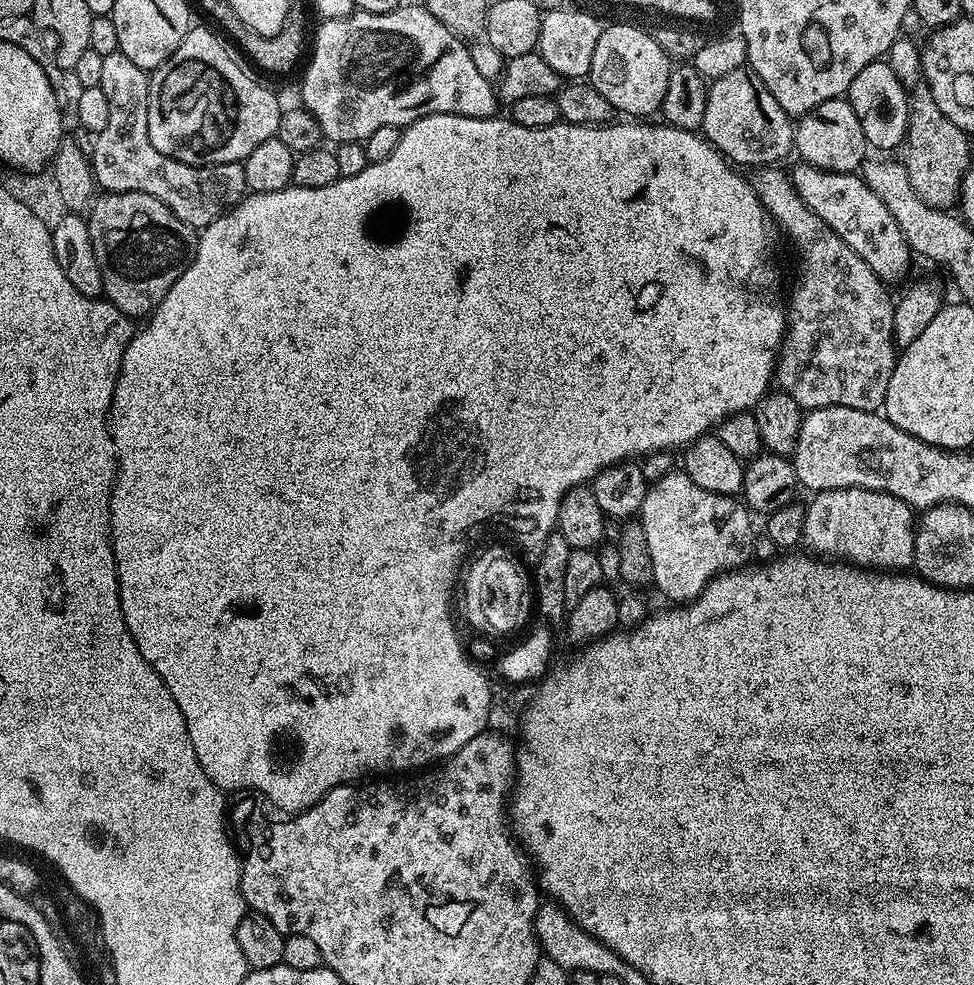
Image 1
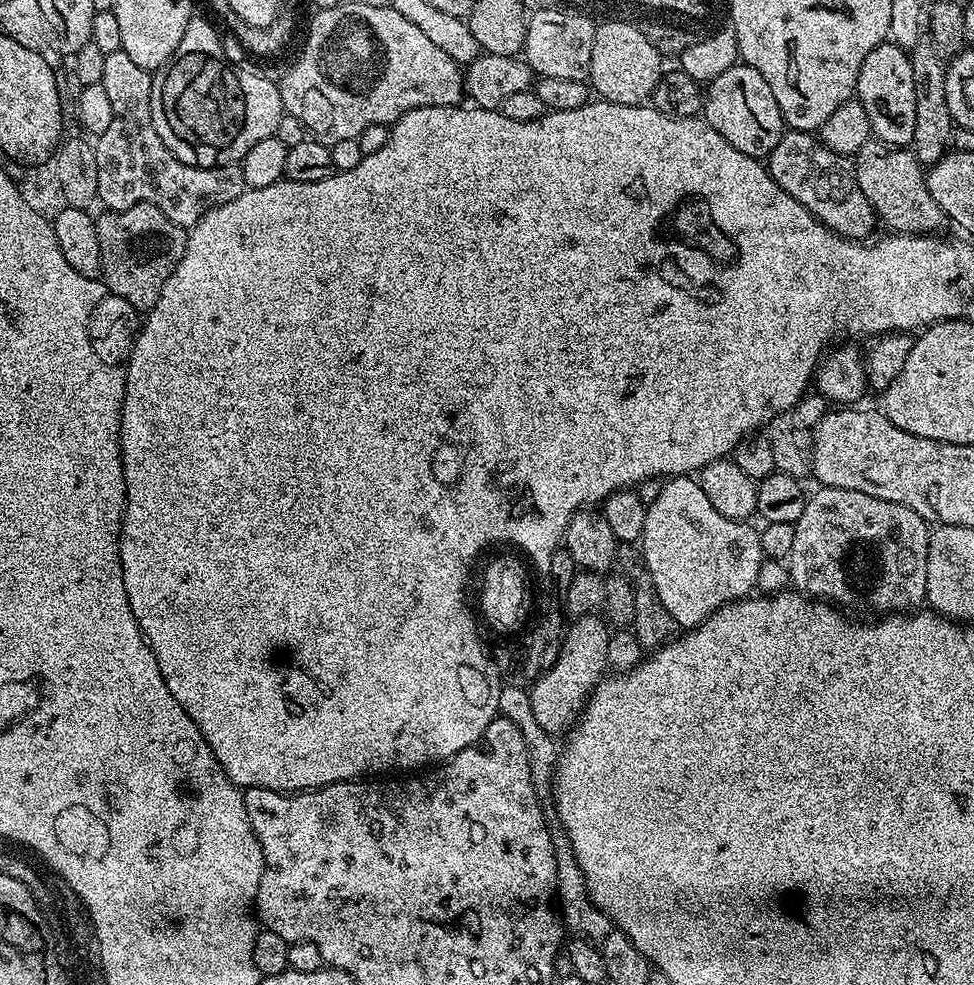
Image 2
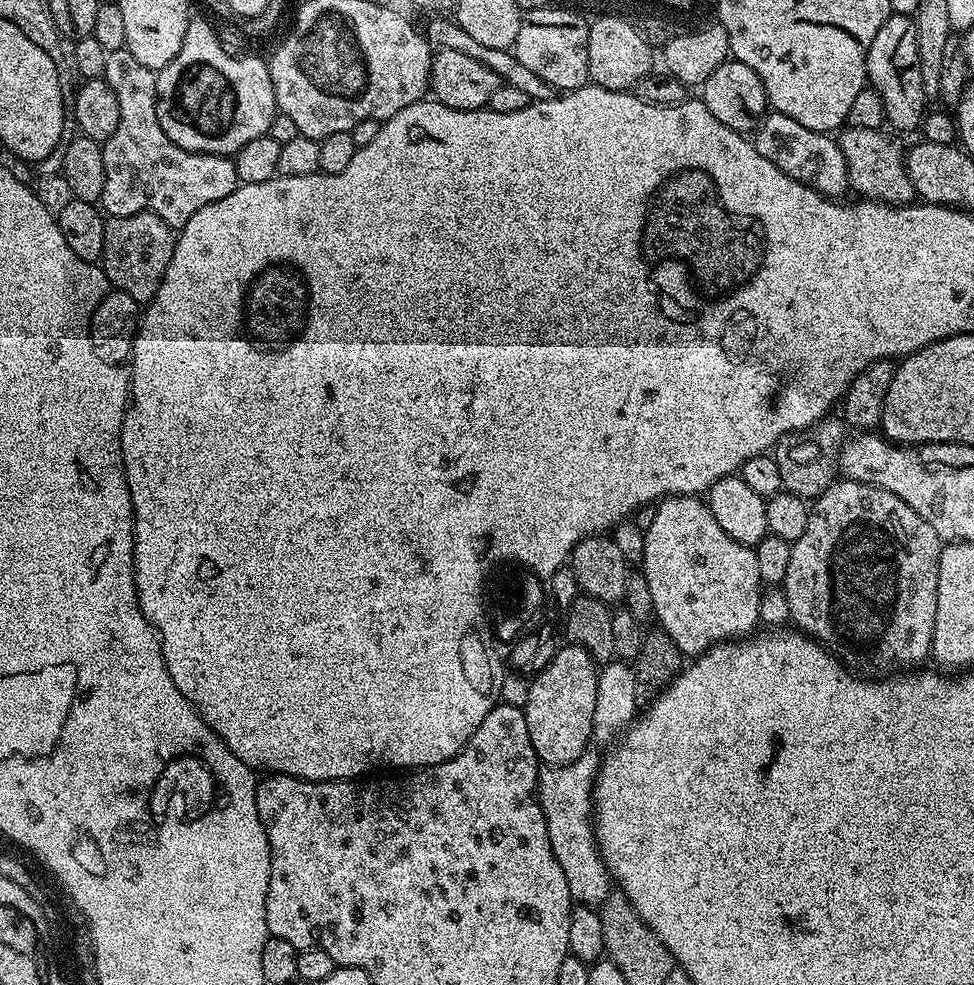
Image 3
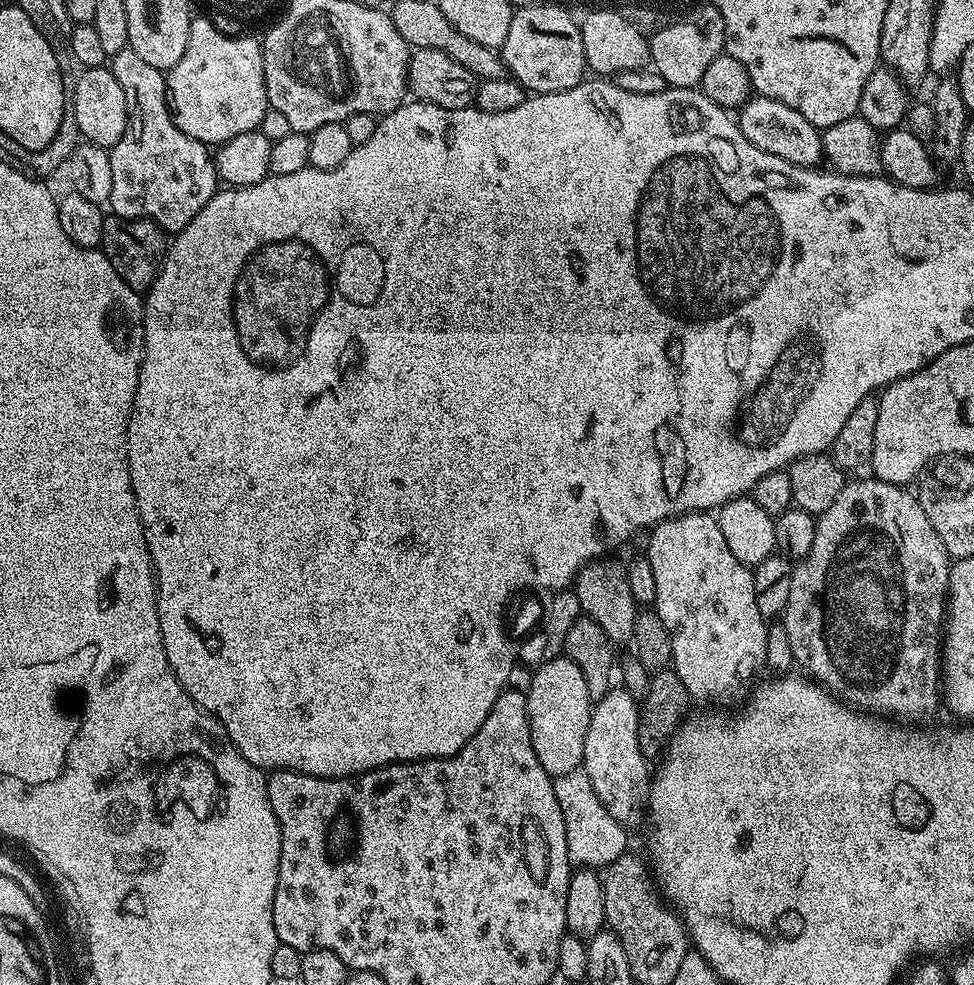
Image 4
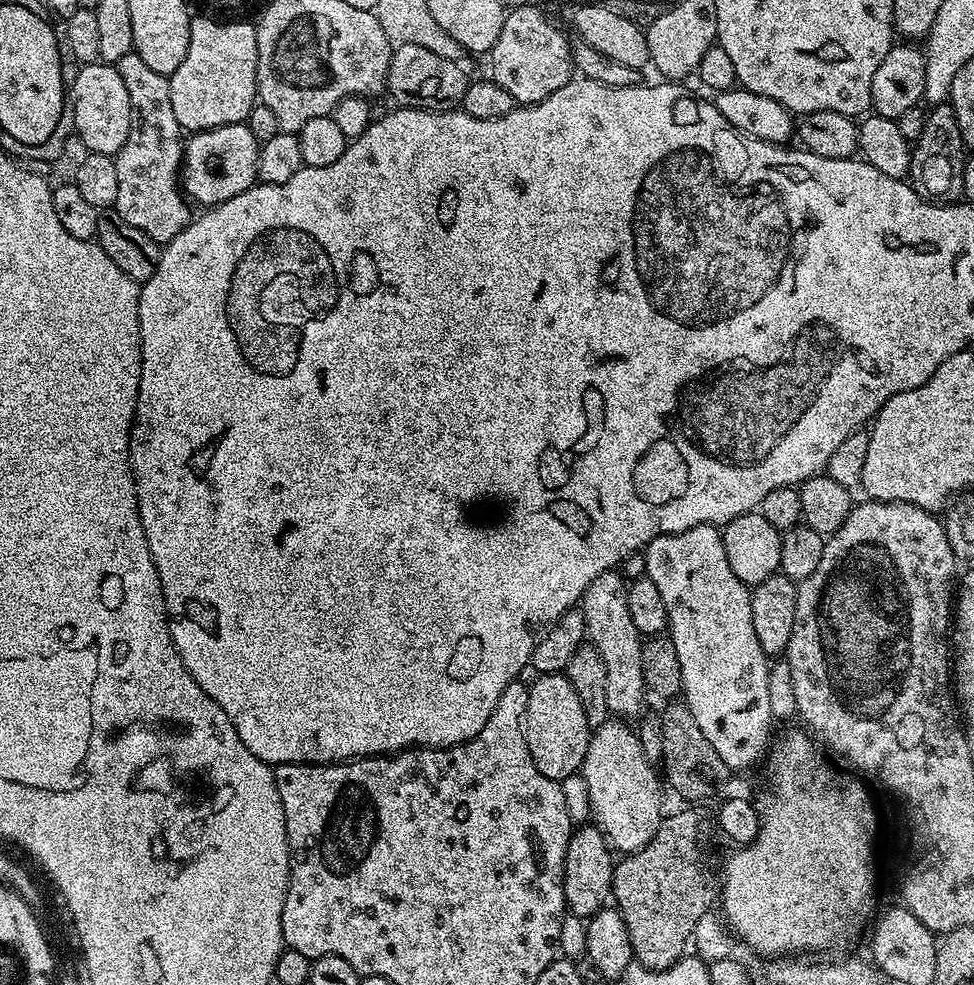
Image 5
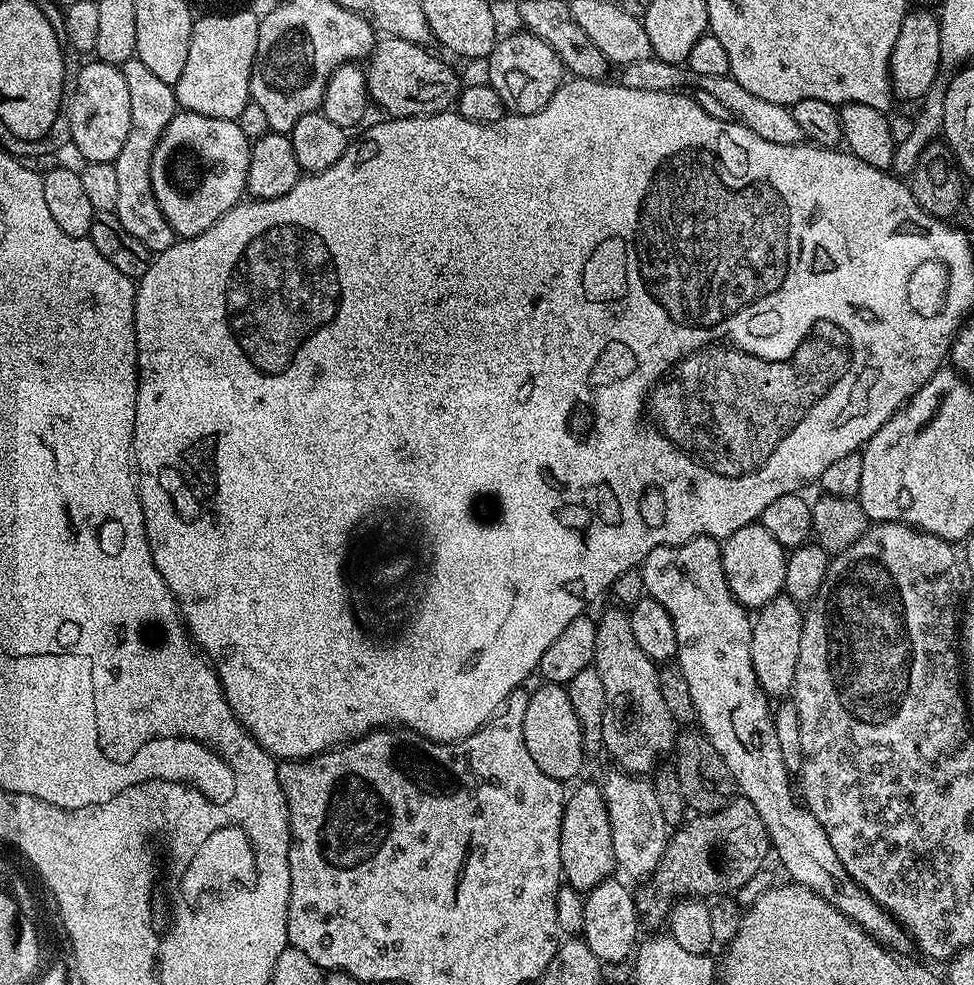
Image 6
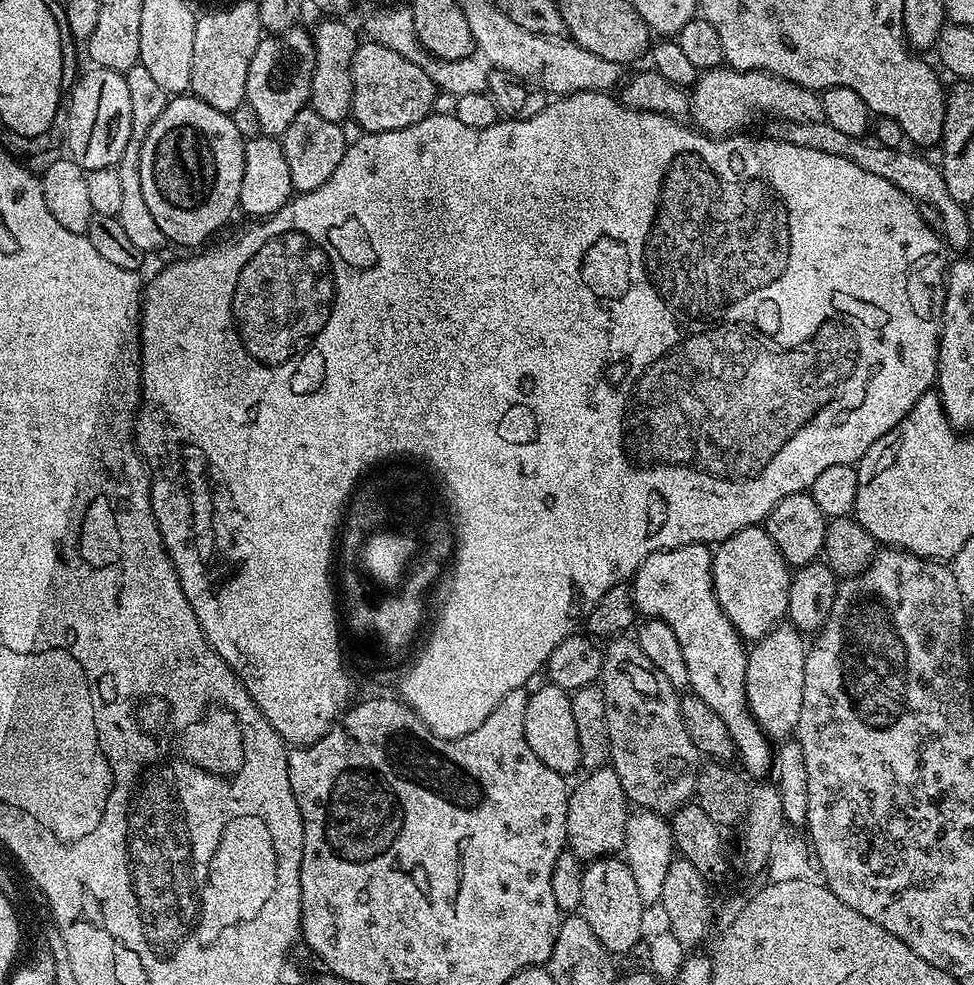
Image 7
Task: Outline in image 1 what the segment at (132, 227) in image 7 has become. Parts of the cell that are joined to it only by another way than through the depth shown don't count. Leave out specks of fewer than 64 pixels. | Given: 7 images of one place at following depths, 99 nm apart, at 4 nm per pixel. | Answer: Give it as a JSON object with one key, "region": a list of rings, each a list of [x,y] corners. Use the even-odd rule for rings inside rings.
{"region":[[[120,51],[106,54],[102,58],[99,88],[102,94],[106,94],[110,119],[106,122],[106,130],[95,133],[96,145],[90,148],[90,159],[97,185],[104,192],[150,194],[182,218],[182,222],[197,230],[202,230],[244,199],[248,183],[244,177],[243,163],[183,164],[154,150],[148,129],[150,76],[145,68],[130,62],[130,58]]]}

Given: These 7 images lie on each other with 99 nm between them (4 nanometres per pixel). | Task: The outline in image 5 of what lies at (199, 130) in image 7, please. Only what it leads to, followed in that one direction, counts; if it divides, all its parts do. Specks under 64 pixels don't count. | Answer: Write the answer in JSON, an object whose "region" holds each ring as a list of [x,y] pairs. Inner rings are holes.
{"region":[[[247,123],[227,124],[187,137],[182,165],[182,191],[189,201],[211,206],[221,204],[234,194],[242,194],[258,180],[258,154],[261,143]]]}

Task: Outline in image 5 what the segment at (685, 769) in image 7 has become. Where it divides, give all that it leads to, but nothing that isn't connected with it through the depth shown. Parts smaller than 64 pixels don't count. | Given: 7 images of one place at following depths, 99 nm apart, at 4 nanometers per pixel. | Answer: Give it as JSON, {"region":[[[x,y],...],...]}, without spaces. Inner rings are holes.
{"region":[[[619,571],[598,574],[590,586],[586,586],[584,597],[578,605],[586,622],[587,639],[602,654],[606,666],[606,702],[608,711],[616,718],[639,717],[645,711],[646,687],[642,674],[642,637],[630,619],[626,603],[628,584]]]}

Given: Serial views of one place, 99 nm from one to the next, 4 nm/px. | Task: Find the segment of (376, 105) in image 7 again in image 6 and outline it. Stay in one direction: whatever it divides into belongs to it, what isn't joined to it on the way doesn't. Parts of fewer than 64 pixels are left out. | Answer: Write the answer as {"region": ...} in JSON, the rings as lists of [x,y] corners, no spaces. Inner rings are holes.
{"region":[[[384,36],[377,39],[371,56],[366,61],[368,95],[371,103],[384,111],[388,118],[432,116],[436,112],[449,111],[460,94],[462,80],[448,64],[428,53],[427,47],[406,42],[402,38]]]}

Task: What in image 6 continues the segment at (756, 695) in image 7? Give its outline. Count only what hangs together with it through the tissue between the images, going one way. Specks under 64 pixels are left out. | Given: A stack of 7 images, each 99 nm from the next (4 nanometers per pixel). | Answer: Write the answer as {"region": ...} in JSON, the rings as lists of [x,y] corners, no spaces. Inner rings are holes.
{"region":[[[786,594],[775,596],[755,613],[750,638],[750,662],[754,662],[754,674],[762,690],[770,698],[784,698],[791,693],[794,674],[798,670],[798,650],[802,646],[803,621],[801,605]]]}

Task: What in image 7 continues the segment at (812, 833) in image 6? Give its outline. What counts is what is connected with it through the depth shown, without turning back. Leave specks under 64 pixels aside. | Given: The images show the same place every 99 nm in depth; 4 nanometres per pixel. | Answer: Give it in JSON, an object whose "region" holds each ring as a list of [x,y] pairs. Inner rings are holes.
{"region":[[[687,544],[650,554],[632,577],[630,587],[636,611],[641,617],[661,620],[674,630],[678,646],[682,646],[682,654],[686,657],[691,695],[702,698],[702,702],[706,702],[706,706],[726,722],[726,730],[730,730],[730,738],[734,738],[739,767],[749,777],[764,778],[767,772],[769,775],[773,771],[774,748],[748,709],[748,648],[730,618],[726,618],[714,594],[712,553],[713,549],[707,544]]]}

